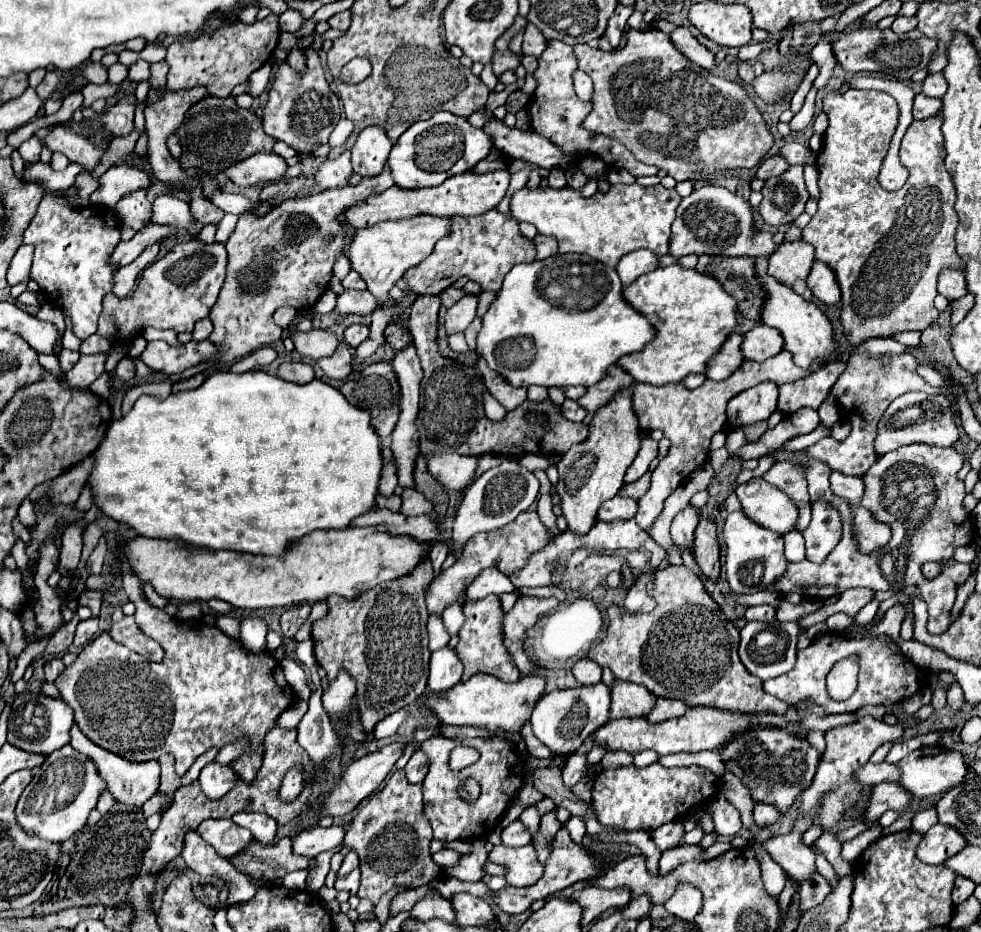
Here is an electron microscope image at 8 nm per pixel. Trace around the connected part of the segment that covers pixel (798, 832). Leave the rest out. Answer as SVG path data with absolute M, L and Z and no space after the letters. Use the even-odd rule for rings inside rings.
M802 819L796 823L796 827L790 833L768 839L772 841L768 847L770 855L786 871L786 875L798 885L808 881L816 873L814 851L802 845L802 833L806 831L806 827L808 827L808 819Z

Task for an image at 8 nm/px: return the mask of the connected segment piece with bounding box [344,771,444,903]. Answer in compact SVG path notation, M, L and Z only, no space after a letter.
M394 771L384 789L372 795L368 803L362 805L352 817L350 829L344 837L344 845L356 851L360 857L360 899L370 899L372 903L378 903L384 893L400 885L418 887L442 877L444 869L432 863L432 829L422 813L422 805L422 785L412 785L406 781L404 771Z

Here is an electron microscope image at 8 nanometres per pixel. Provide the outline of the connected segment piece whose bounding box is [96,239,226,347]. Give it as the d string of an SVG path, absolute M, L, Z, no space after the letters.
M192 239L188 243L176 245L162 259L148 265L138 279L134 291L118 299L108 293L102 305L102 315L98 319L98 335L110 339L110 345L130 345L148 327L154 329L174 329L176 333L192 331L194 323L208 317L212 305L216 303L218 291L226 275L226 249L224 243L202 243Z

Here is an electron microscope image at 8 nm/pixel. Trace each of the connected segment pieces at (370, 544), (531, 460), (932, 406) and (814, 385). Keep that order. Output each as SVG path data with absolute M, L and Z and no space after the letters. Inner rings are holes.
M348 527L342 531L314 531L278 559L236 551L198 551L182 541L154 537L128 539L124 553L134 573L142 581L150 581L162 597L180 603L222 599L238 609L270 609L306 601L316 603L330 595L356 599L380 583L412 573L428 559L430 547L404 535L380 533L376 527Z
M534 453L524 455L518 463L522 463L522 467L526 467L526 469L530 469L530 471L536 471L536 469L546 471L548 465L552 465L552 461L550 461L548 457L544 457L544 455L534 455Z
M906 393L890 403L886 413L880 419L878 435L874 441L876 453L884 455L892 449L910 443L930 443L938 447L950 447L960 435L956 423L956 413L952 409L952 399L946 395L928 395L928 393Z
M834 361L818 369L814 375L804 377L796 383L788 383L780 387L778 397L778 411L790 415L800 407L820 407L822 401L828 397L830 387L846 369L844 361Z

